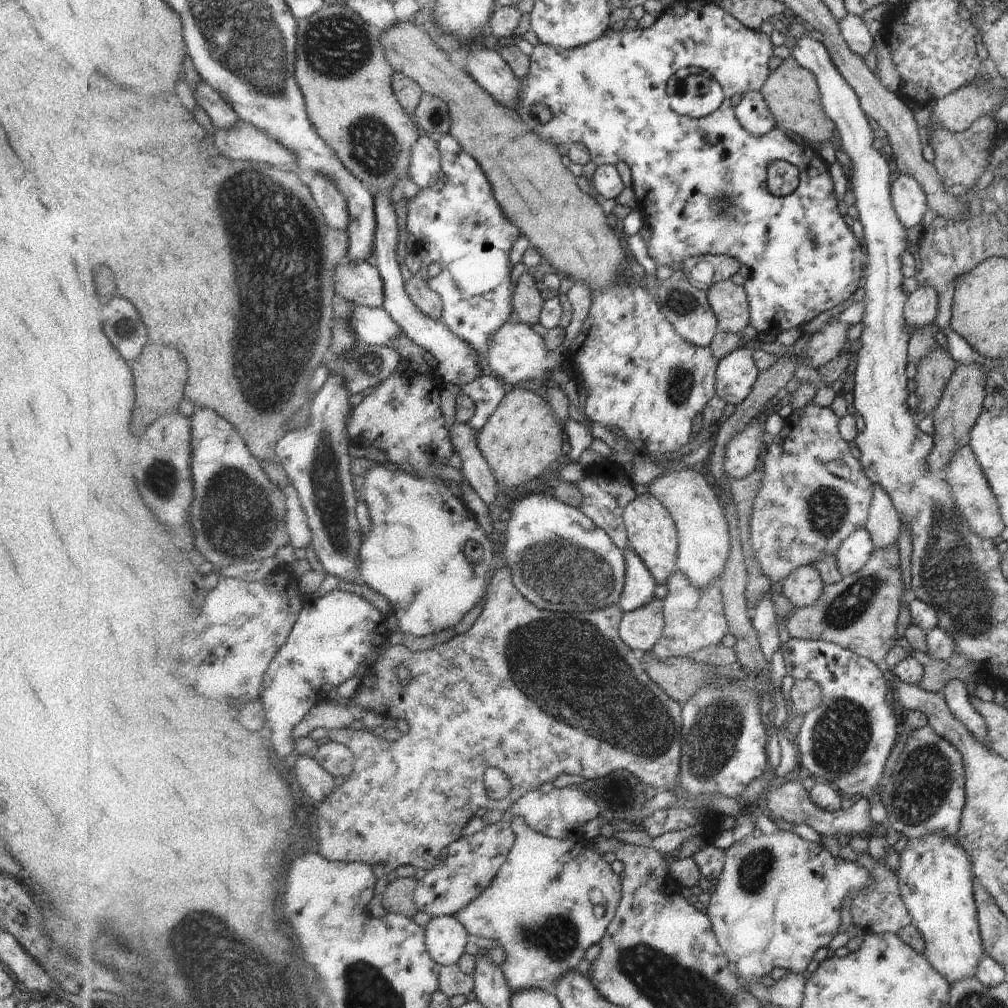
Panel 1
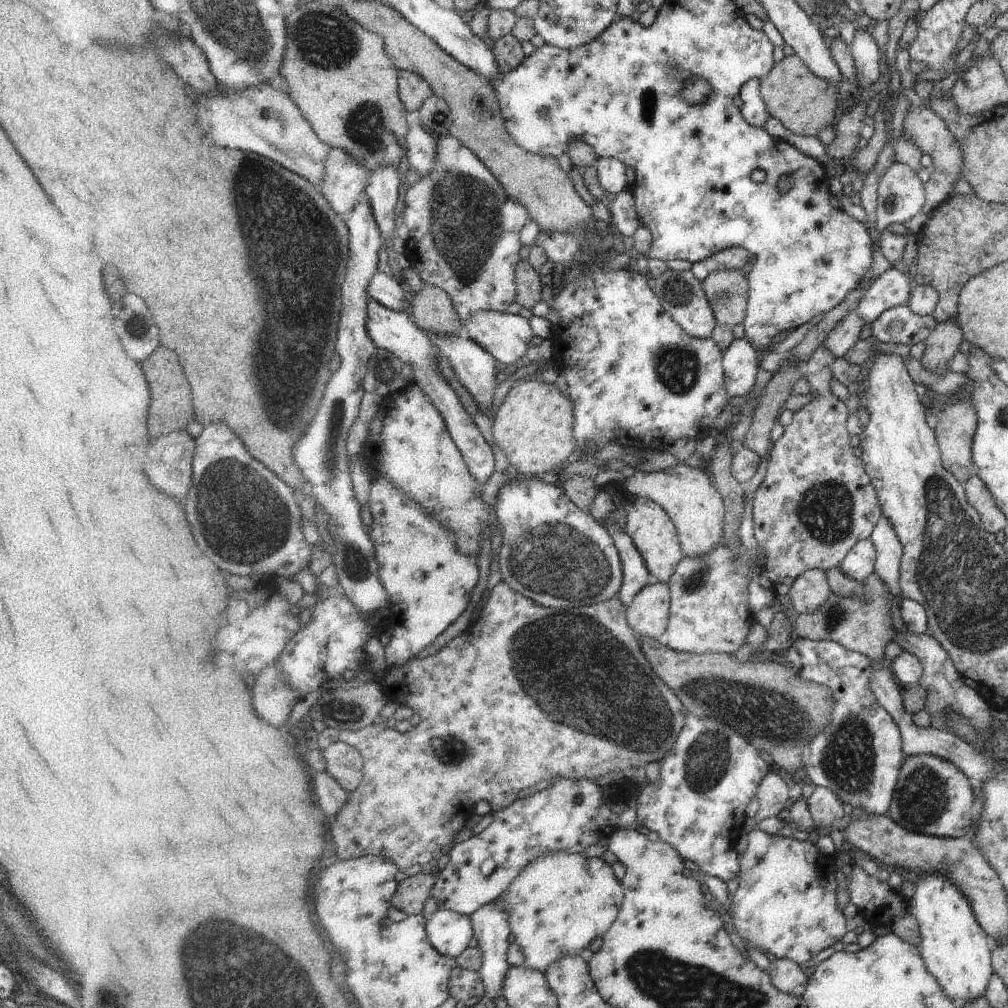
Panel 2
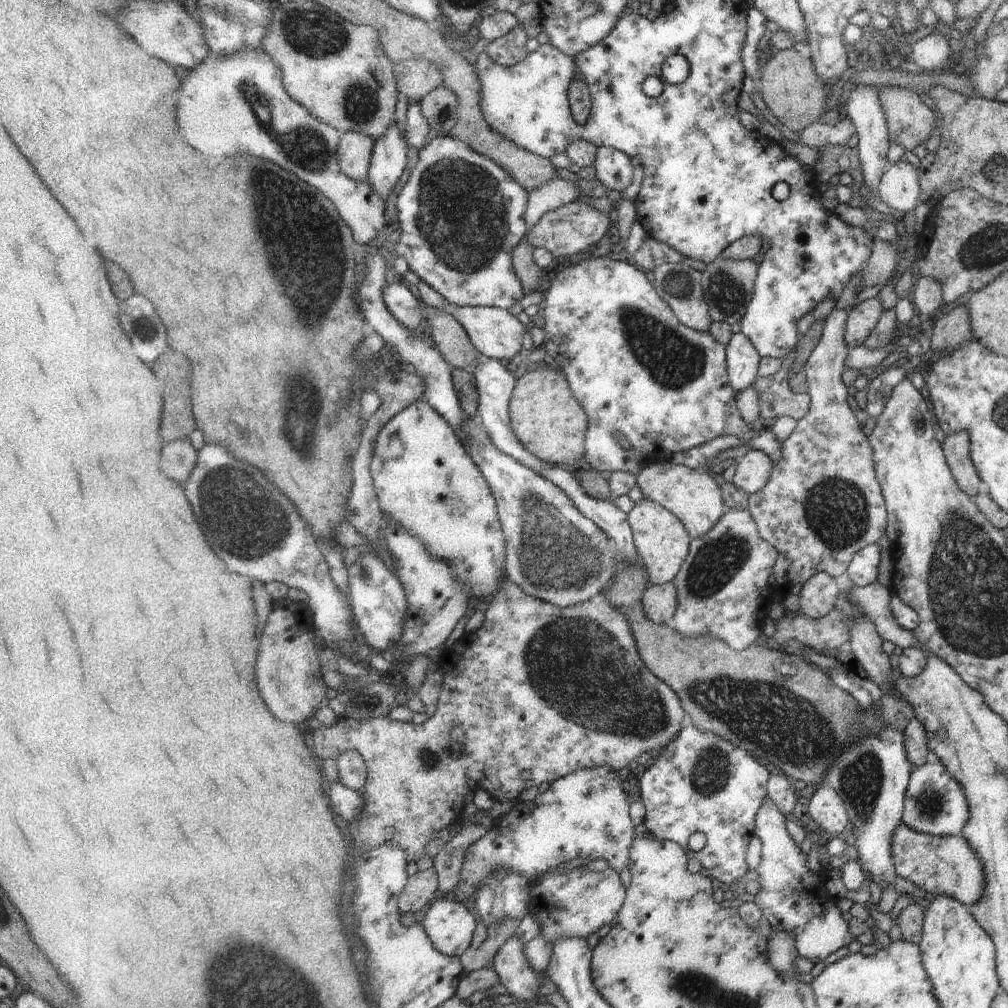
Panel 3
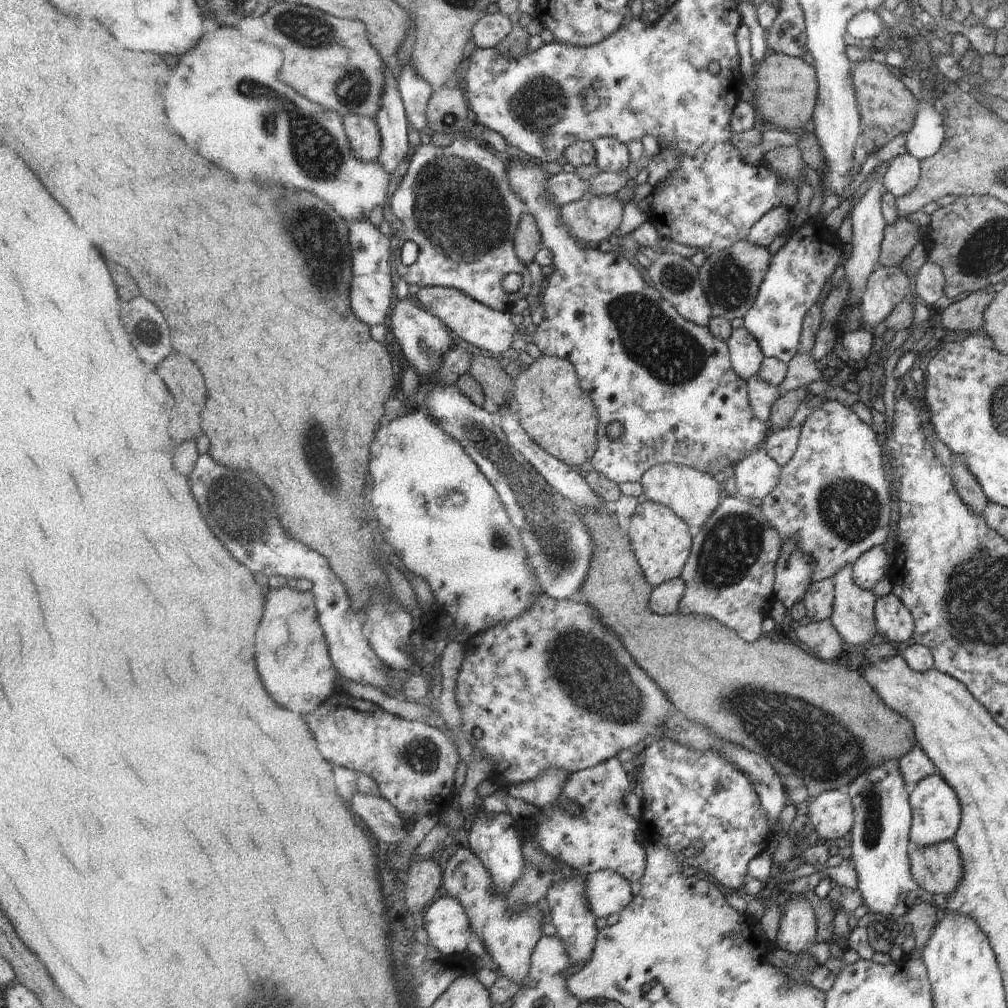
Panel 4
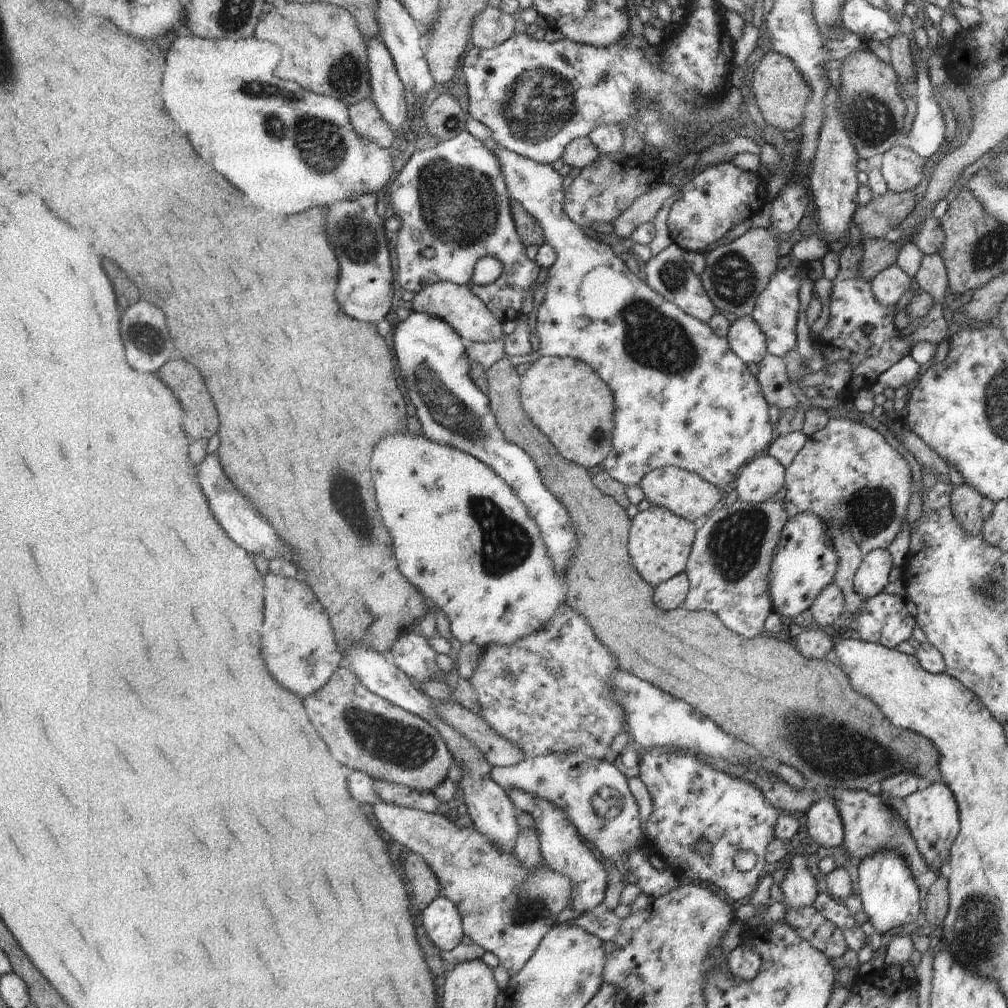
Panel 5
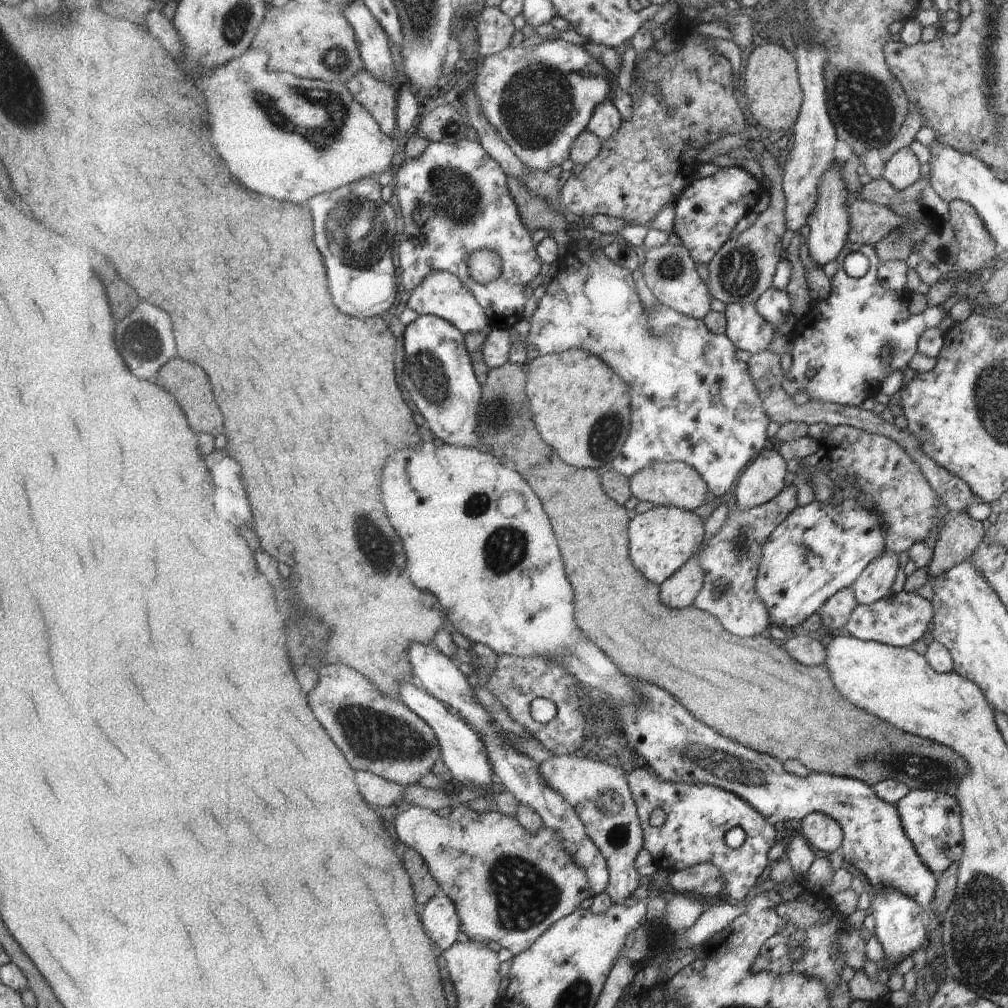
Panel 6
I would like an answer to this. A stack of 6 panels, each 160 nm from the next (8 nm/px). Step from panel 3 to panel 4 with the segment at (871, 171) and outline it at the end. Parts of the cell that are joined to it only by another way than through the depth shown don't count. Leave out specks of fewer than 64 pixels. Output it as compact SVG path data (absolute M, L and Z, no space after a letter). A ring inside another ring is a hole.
M881 178L874 179L865 194L861 197L861 200L857 202L850 216L853 252L851 252L851 256L844 263L844 267L845 278L849 281L852 291L847 307L859 305L860 298L867 288L869 277L879 263L880 242L882 241L882 232L886 225L880 211L882 190ZM825 399L821 408L805 420L800 445L793 458L782 467L780 483L771 494L757 502L771 526L781 535L783 544L795 539L798 549L814 564L812 580L815 583L831 579L843 568L854 565L868 550L883 546L887 538L889 486L873 431L874 428L862 422L851 406Z

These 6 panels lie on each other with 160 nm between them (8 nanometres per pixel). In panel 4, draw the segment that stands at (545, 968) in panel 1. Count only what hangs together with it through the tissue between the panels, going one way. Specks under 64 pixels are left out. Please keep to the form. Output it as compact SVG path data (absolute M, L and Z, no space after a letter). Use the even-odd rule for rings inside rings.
M611 869L587 875L586 897L597 919L621 914L634 899L631 881Z

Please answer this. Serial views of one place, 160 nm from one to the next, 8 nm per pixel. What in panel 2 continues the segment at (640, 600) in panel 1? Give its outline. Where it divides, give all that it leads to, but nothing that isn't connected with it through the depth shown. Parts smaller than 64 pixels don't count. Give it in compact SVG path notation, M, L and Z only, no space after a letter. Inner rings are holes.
M609 521L606 527L624 564L624 583L620 590L620 598L623 604L630 607L634 603L635 596L649 584L651 573L631 536L613 521Z

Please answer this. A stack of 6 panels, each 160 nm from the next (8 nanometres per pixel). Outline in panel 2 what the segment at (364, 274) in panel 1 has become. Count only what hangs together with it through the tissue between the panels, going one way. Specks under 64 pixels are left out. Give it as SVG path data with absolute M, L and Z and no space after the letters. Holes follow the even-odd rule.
M377 272L369 286L370 298L377 299L383 306L399 312L410 311L410 295L401 288L401 279L393 273Z

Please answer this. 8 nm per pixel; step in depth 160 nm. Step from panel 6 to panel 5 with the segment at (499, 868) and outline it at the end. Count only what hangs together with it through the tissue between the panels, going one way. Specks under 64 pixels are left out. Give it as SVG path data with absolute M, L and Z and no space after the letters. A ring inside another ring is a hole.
M382 799L375 802L375 814L381 820L383 830L393 841L407 846L412 853L418 853L433 868L441 884L441 895L448 897L460 910L464 921L464 934L485 951L493 953L499 959L499 965L510 976L517 976L527 966L529 960L536 955L543 940L556 927L558 912L569 907L572 900L573 884L567 876L561 876L549 868L543 861L543 866L529 872L518 860L514 852L501 852L493 840L481 834L474 826L461 829L454 822L454 817L447 812L425 813L420 809L411 809L397 804L389 804Z

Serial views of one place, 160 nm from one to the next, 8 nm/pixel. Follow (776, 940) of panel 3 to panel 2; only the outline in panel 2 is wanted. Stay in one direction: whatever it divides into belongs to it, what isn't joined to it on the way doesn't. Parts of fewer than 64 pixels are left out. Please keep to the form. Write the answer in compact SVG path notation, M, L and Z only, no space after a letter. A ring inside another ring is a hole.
M772 958L767 969L773 984L791 996L804 997L809 974L793 960Z

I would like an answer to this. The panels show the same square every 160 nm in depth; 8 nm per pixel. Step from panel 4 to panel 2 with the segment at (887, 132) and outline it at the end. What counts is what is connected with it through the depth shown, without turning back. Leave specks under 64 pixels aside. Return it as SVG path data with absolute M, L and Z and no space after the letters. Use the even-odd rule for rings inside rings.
M926 103L919 106L909 106L904 117L904 124L901 124L901 130L909 136L909 140L921 150L922 154L932 159L933 172L930 174L930 180L923 185L924 189L924 209L923 212L930 212L941 203L953 196L954 185L961 180L961 150L957 148L957 142L951 136L951 132L943 125L943 122L927 108Z

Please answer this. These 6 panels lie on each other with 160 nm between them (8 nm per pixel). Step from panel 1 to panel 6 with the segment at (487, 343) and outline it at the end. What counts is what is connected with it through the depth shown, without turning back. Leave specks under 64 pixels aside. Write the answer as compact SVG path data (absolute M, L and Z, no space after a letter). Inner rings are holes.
M463 139L452 145L432 142L418 157L408 157L395 175L396 184L393 189L404 219L401 242L398 245L399 272L397 277L401 290L411 292L419 287L424 282L424 278L433 271L449 271L458 276L459 280L462 280L463 284L476 296L493 326L508 331L515 328L515 324L521 322L523 318L525 290L543 270L543 262L538 255L533 232L524 223L520 209L512 197L508 185L509 176L504 168L479 141ZM419 205L431 205L435 209L434 217L423 226L419 226L412 215ZM484 248L497 251L503 261L501 276L488 285L478 283L471 276L468 267L471 254Z

